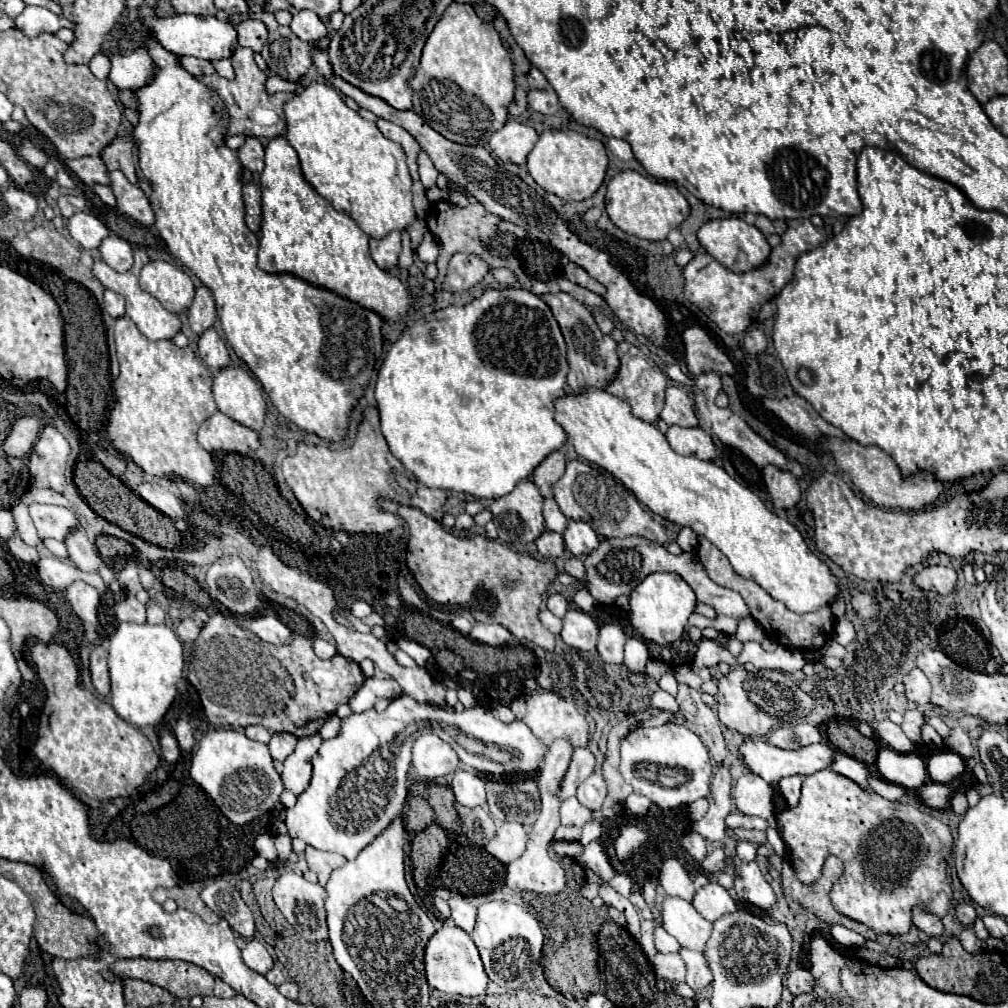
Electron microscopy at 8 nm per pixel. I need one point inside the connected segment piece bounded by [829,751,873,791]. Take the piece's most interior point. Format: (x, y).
(842, 764)

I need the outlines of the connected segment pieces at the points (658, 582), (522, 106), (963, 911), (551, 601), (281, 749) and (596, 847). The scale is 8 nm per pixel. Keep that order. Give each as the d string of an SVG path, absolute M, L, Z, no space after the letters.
M651 573L631 593L631 625L649 641L655 641L659 645L673 643L681 639L687 627L687 619L695 611L695 603L697 597L693 589L679 575Z
M517 85L517 89L515 89L515 99L513 99L513 103L509 105L509 115L511 115L511 117L517 117L517 115L521 115L525 109L527 109L527 89L521 87L521 85Z
M961 901L961 903L957 903L957 919L963 925L973 925L973 921L977 919L977 913L975 913L975 909L969 903Z
M555 593L555 595L551 595L551 597L547 599L547 607L549 607L549 611L551 611L553 615L563 617L563 615L569 611L569 601L567 601L563 595Z
M275 733L273 739L269 741L271 757L277 759L277 761L285 761L285 759L295 751L295 745L297 745L297 737L295 737L295 735Z
M591 841L591 843L585 847L581 861L583 861L583 865L585 865L587 869L591 869L593 873L597 873L601 879L611 879L611 877L615 875L613 867L611 867L611 863L609 863L609 857L607 857L607 853L603 851L603 847L601 847L599 841Z

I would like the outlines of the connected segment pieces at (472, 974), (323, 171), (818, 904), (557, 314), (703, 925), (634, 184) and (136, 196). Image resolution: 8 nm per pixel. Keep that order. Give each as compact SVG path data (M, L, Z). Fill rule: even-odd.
M445 923L441 929L437 929L431 939L425 945L425 975L429 987L451 993L451 995L463 995L463 997L473 997L473 995L483 995L489 983L489 977L483 969L479 951L473 943L473 939L457 925ZM463 987L463 993L461 993Z
M313 81L305 85L291 101L283 105L283 111L287 121L285 139L299 155L303 177L337 211L347 213L359 225L359 229L373 239L381 239L395 229L407 229L415 221L415 209L411 203L411 175L407 171L405 149L399 143L385 139L375 123L365 121L357 111L349 109L333 85L325 81Z
M829 857L825 861L825 871L821 875L819 881L805 885L797 879L793 867L785 861L783 869L781 869L781 885L783 885L783 893L785 897L791 897L793 901L797 901L799 905L803 905L807 911L815 913L821 921L825 923L841 923L847 929L853 929L857 933L861 933L865 939L875 939L875 933L865 927L863 923L857 923L845 915L841 915L839 911L835 911L835 907L831 905L829 899L829 891L833 887L833 883L841 877L843 871L843 863L837 857Z
M545 293L541 295L541 299L551 307L553 317L557 319L567 343L567 363L569 363L567 383L571 391L579 393L583 387L603 387L617 373L617 353L615 353L617 343L609 335L603 335L599 331L589 309L577 303L577 299L573 299L569 293Z
M665 897L663 901L663 927L669 935L673 935L681 947L693 949L703 953L707 939L711 937L713 923L705 921L691 903L677 899L677 897Z
M621 171L617 173L605 193L605 209L609 219L623 229L625 233L637 235L641 239L661 241L667 237L667 233L675 227L679 227L687 215L689 215L689 203L687 199L677 191L671 183L659 183L651 177L643 177L637 171Z
M107 171L107 175L111 181L109 185L113 189L113 195L117 199L117 209L123 215L127 215L147 227L153 225L155 213L149 205L149 199L145 197L145 193L139 189L139 185L131 185L121 171Z

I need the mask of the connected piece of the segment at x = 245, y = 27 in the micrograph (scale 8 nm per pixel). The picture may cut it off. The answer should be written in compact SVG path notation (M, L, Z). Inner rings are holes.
M249 19L249 21L239 23L235 29L237 29L237 35L239 35L239 45L241 47L249 47L255 53L261 53L263 45L267 41L267 29L261 21Z

